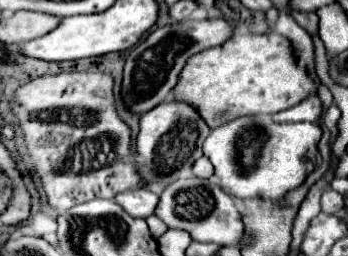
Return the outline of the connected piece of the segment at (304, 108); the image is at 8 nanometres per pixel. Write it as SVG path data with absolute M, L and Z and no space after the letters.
M311 95L309 99L301 101L299 105L273 115L273 121L279 121L279 123L285 123L285 121L313 121L313 123L319 123L321 111L323 109L321 109L319 97Z

